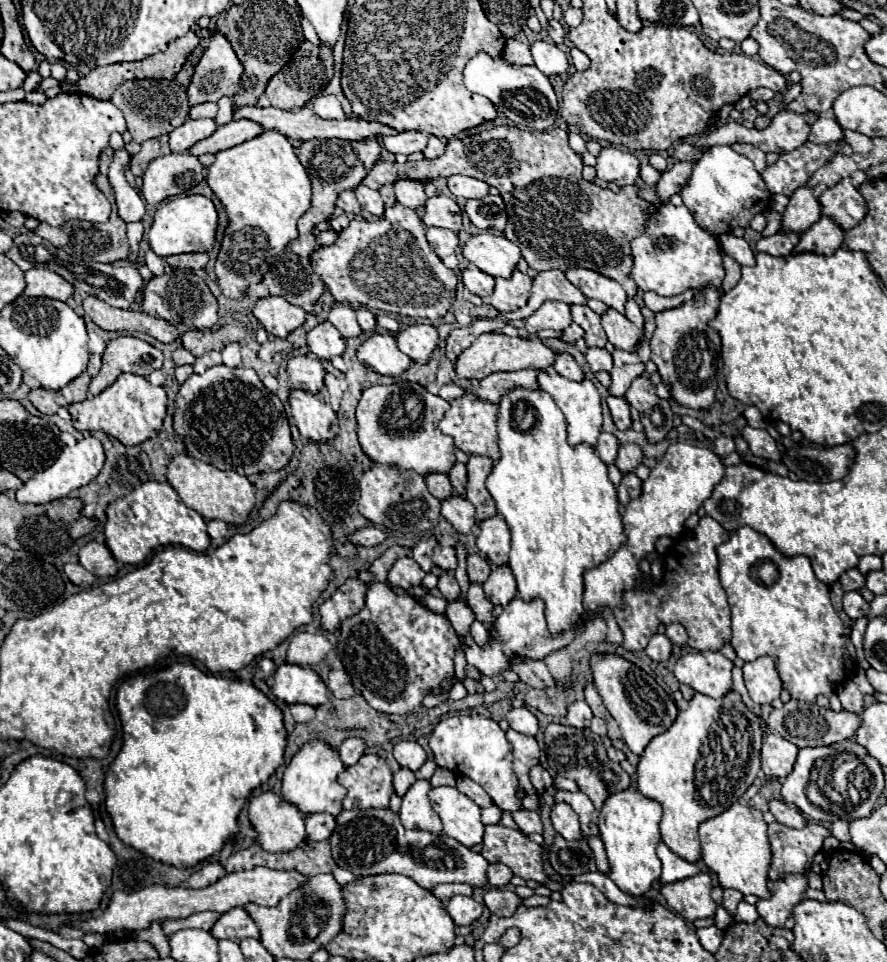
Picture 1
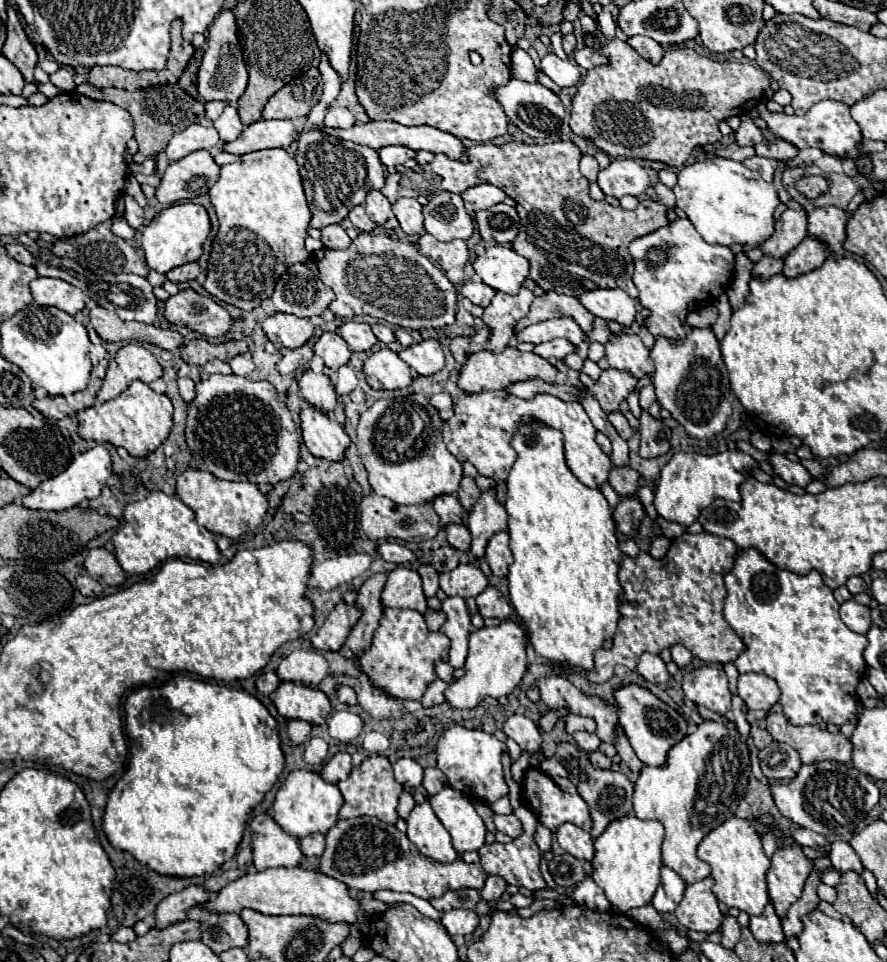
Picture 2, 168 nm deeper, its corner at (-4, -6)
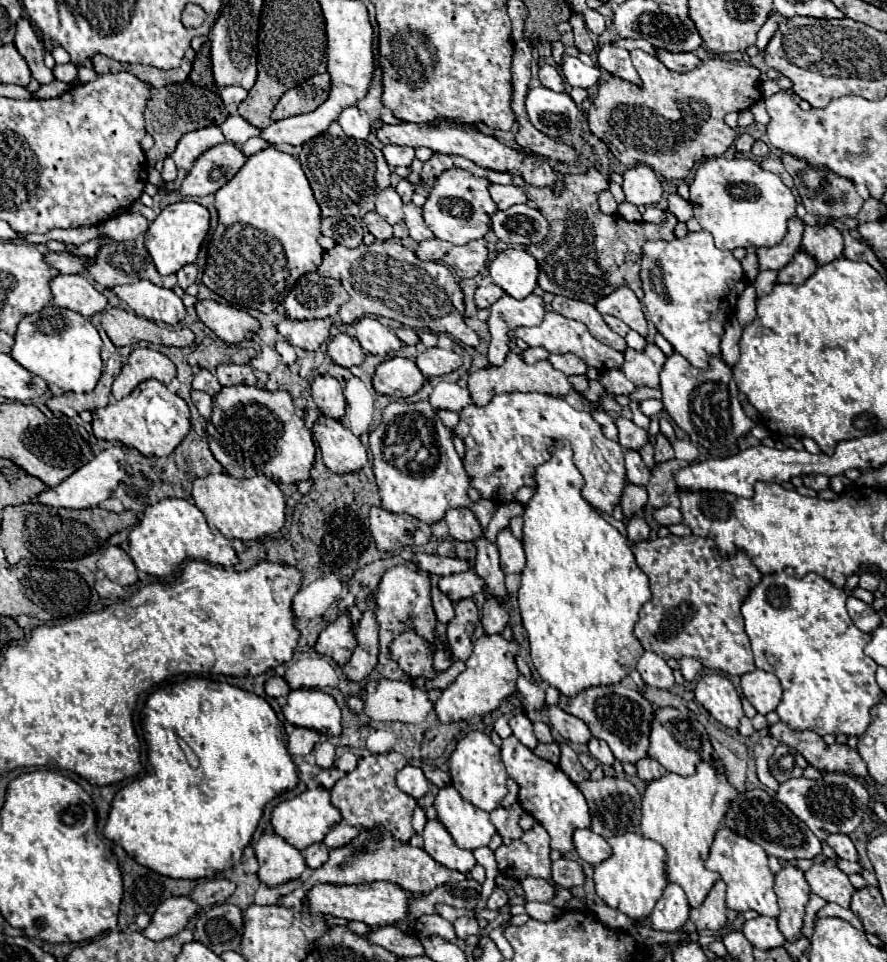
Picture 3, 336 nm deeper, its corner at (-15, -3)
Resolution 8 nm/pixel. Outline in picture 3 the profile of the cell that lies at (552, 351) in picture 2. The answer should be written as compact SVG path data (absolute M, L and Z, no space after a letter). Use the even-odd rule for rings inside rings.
M529 347L527 351L523 351L521 353L523 355L523 359L525 359L525 363L537 363L537 361L543 361L543 359L547 359L551 353L547 351L547 349L543 349L543 347Z

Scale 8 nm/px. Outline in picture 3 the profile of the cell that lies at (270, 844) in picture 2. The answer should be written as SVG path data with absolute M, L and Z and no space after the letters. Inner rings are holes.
M275 831L263 833L255 845L255 855L259 861L259 879L269 885L281 885L293 879L299 879L307 869L307 863L297 847L291 847L281 835Z

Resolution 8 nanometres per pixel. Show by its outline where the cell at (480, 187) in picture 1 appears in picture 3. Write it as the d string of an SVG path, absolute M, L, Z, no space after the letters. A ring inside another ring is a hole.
M489 185L489 193L499 209L507 209L515 203L527 203L527 195L515 185Z

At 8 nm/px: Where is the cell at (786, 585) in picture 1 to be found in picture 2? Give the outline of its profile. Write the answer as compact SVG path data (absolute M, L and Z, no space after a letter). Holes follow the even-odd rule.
M750 548L738 554L736 566L724 578L724 582L724 616L726 622L736 630L736 634L744 642L744 652L734 662L738 672L762 672L774 678L780 688L778 704L782 706L782 714L792 726L822 722L844 726L848 720L856 718L862 708L856 696L856 686L862 680L862 676L866 676L866 662L862 658L862 652L868 640L866 636L852 632L840 620L840 604L834 600L832 590L822 582L822 576L816 570L810 570L806 576L798 576L788 570L778 570L758 550Z

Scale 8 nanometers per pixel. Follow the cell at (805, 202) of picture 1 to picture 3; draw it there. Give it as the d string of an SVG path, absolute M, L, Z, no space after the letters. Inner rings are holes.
M793 217L789 221L787 237L779 245L775 245L775 247L759 247L757 249L759 269L775 269L775 271L783 269L801 247L803 229L805 229L805 223L799 217Z

